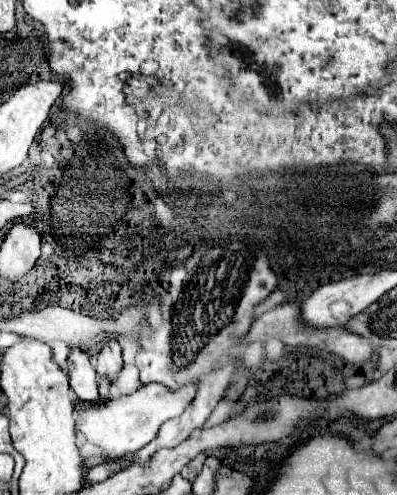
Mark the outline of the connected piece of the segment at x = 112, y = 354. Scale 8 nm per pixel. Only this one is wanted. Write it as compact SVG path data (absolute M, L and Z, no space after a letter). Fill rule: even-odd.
M112 335L108 337L106 345L98 351L96 359L94 359L98 377L108 377L114 379L118 375L118 371L122 369L122 347L118 345L118 337Z

